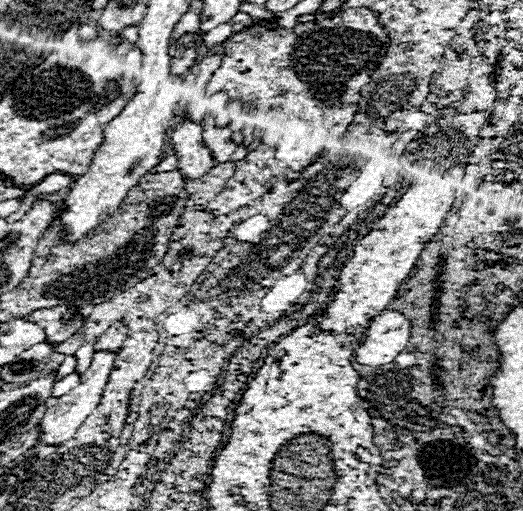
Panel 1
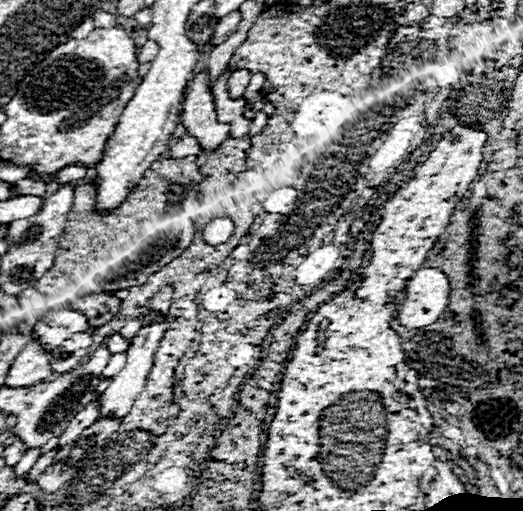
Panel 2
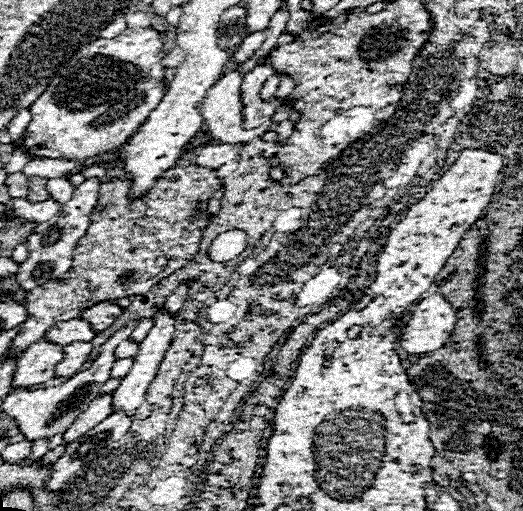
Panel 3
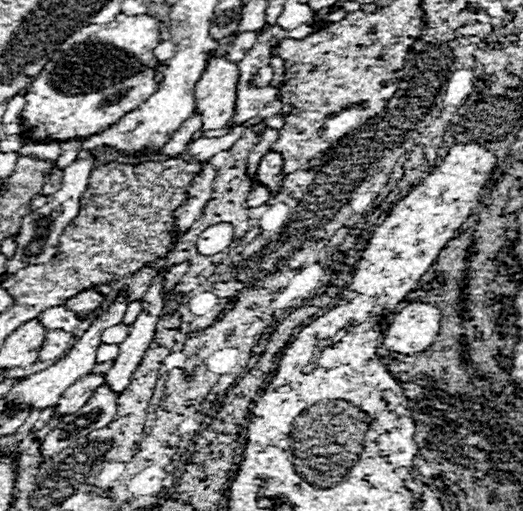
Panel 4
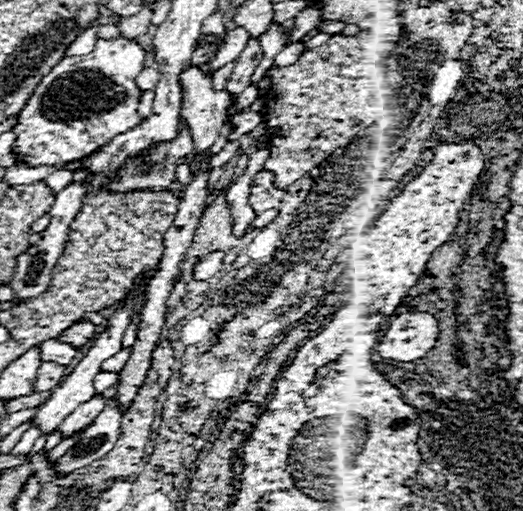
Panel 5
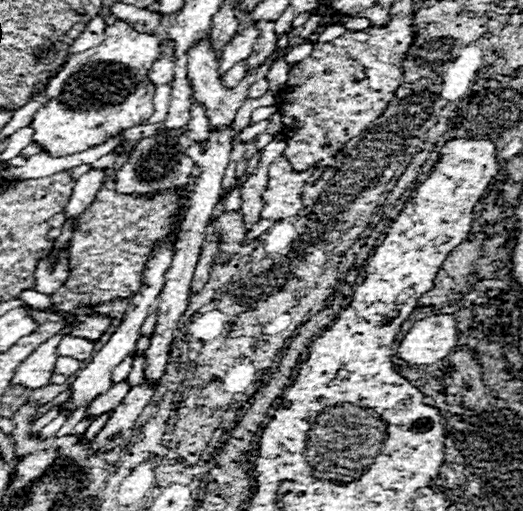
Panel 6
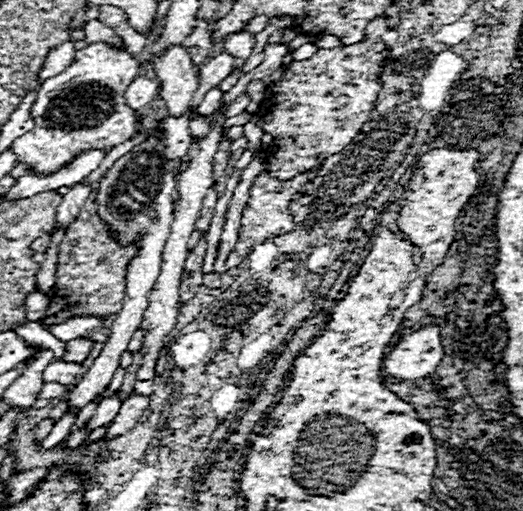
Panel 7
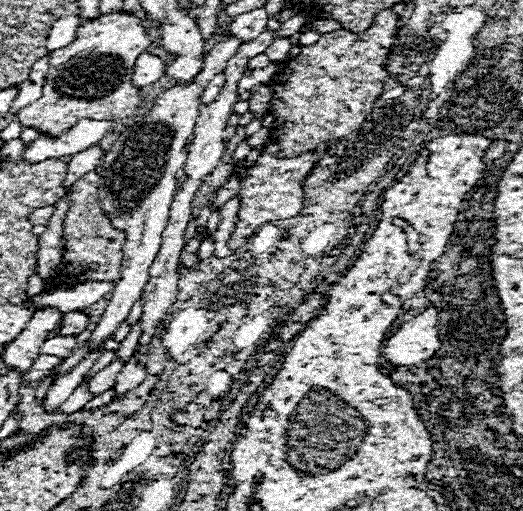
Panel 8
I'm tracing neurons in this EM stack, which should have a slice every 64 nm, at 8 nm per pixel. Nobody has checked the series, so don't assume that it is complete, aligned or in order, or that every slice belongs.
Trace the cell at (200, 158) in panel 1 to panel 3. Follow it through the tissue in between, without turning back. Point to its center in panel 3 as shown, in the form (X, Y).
(223, 108)

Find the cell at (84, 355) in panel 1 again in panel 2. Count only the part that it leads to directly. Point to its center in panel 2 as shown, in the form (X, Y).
(131, 329)

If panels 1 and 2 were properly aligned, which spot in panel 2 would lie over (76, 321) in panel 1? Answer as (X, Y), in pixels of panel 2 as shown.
(115, 308)

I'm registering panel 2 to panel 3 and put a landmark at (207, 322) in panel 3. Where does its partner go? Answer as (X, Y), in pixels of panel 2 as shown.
(203, 307)

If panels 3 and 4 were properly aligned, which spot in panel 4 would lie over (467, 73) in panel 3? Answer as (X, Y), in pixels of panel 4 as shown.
(460, 74)

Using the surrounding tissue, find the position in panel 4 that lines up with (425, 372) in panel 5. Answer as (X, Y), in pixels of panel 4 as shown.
(428, 366)

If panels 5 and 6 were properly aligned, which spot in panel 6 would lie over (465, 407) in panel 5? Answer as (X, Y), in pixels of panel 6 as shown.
(483, 409)

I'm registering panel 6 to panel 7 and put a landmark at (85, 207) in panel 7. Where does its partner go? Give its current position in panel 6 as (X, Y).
(103, 183)

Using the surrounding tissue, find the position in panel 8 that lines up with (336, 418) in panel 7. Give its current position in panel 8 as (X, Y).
(330, 403)

